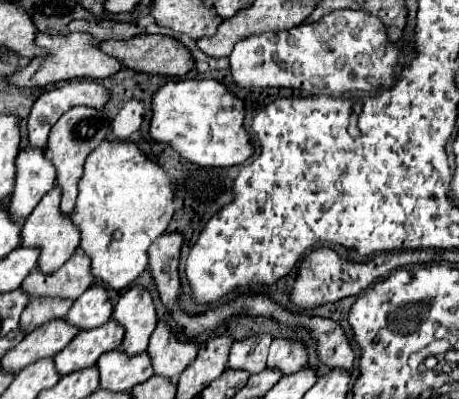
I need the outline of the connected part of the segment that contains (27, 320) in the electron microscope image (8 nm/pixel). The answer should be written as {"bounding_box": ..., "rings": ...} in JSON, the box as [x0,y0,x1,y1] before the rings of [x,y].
{"bounding_box":[19,301,71,333],"rings":[[[29,301],[25,307],[19,329],[23,333],[31,333],[33,329],[53,321],[53,319],[63,319],[71,309],[71,301]]]}

